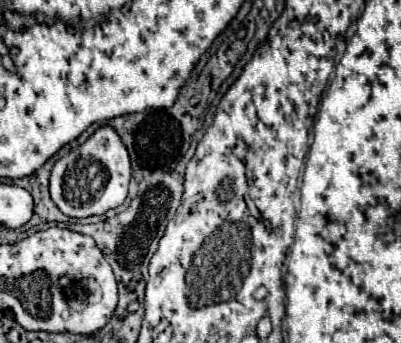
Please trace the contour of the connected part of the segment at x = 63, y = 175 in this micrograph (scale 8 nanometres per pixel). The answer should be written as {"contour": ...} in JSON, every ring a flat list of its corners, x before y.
{"contour":[[99,128,85,144,77,150,59,158,49,178,49,192,55,206,71,218,87,218,93,214,105,214,109,208,117,208,127,198,131,178,131,164,123,142,113,128]]}

